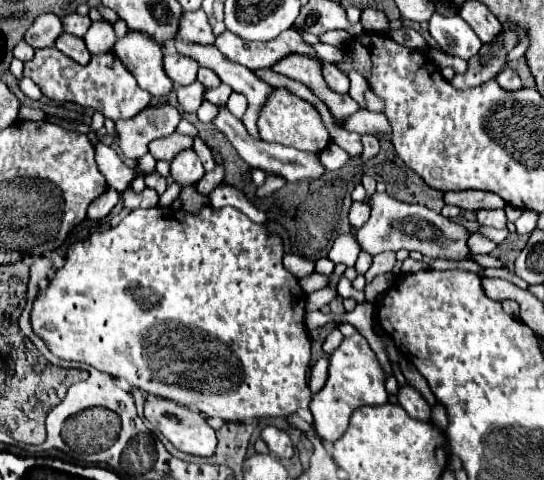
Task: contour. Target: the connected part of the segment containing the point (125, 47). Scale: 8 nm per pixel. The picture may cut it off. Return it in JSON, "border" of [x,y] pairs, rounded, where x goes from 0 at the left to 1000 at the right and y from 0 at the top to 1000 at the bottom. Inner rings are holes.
{"border":[[[237,63],[211,88],[208,108],[248,158],[252,175],[278,200],[300,204],[318,188],[318,175],[300,146],[300,104],[292,88],[267,67]]]}

